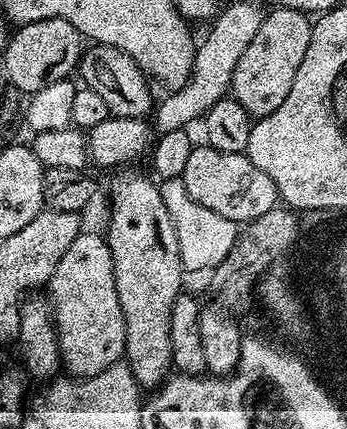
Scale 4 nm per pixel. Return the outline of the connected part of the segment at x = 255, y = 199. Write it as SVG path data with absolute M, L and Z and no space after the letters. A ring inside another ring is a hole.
M208 143L195 144L181 179L193 201L239 225L246 225L279 204L272 177L257 168L245 153L220 151Z

